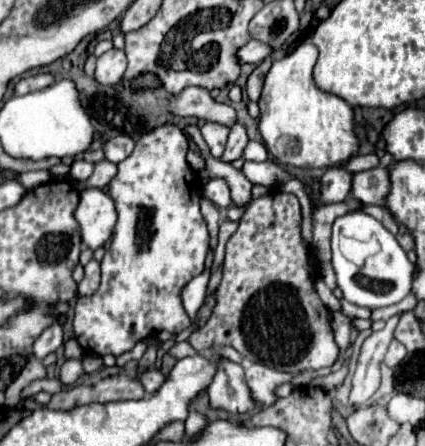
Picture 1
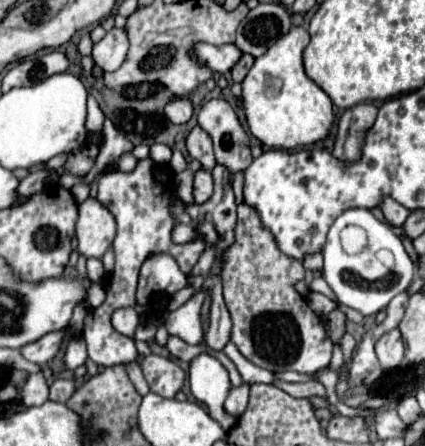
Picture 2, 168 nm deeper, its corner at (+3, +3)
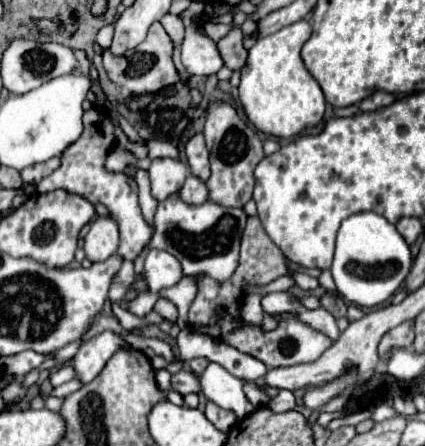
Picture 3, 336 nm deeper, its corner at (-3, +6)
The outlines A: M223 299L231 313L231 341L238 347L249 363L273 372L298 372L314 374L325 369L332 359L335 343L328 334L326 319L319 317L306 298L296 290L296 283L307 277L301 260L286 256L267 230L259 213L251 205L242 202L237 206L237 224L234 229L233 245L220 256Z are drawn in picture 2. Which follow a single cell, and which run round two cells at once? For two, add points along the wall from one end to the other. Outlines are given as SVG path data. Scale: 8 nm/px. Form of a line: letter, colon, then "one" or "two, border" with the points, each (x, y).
A: one

